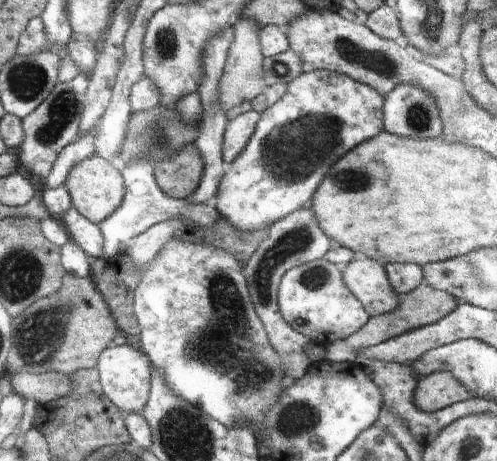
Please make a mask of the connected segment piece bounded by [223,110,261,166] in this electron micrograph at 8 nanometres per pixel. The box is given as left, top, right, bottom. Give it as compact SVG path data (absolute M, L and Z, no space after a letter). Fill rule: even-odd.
M253 110L228 120L226 132L223 135L223 161L228 166L242 153L254 135L260 118L261 114Z

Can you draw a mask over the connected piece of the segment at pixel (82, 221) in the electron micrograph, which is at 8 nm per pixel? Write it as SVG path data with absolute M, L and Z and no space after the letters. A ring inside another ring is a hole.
M73 207L59 220L67 230L70 240L78 244L90 260L100 259L103 256L105 240L100 226L81 216Z

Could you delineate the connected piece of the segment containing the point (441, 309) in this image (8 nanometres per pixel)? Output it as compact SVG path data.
M418 286L411 292L401 296L401 304L394 312L378 317L370 317L368 322L362 326L360 331L348 336L344 341L338 340L330 343L325 349L325 360L328 362L355 362L355 356L370 346L375 346L396 336L426 327L439 322L446 314L453 312L460 304L460 301L445 291L432 289L430 286Z

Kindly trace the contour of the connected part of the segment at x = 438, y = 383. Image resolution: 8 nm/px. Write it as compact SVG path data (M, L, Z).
M442 372L420 378L409 396L422 413L434 413L471 397L480 398Z

